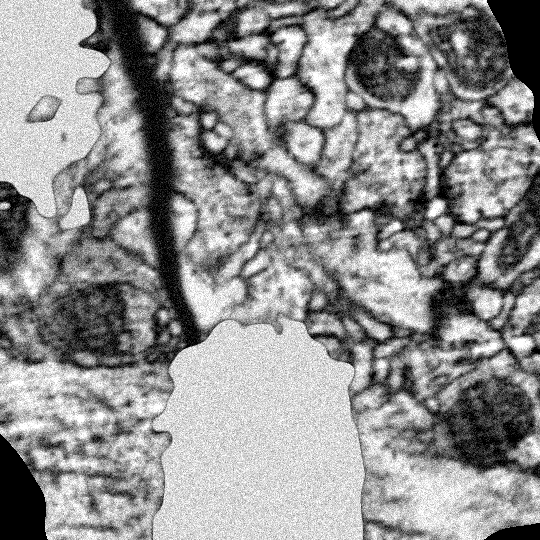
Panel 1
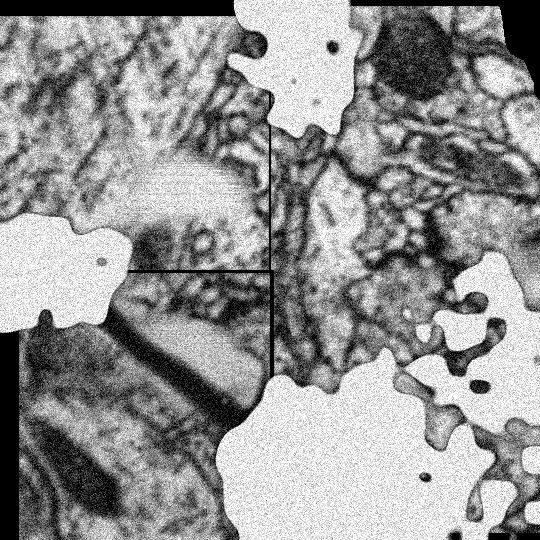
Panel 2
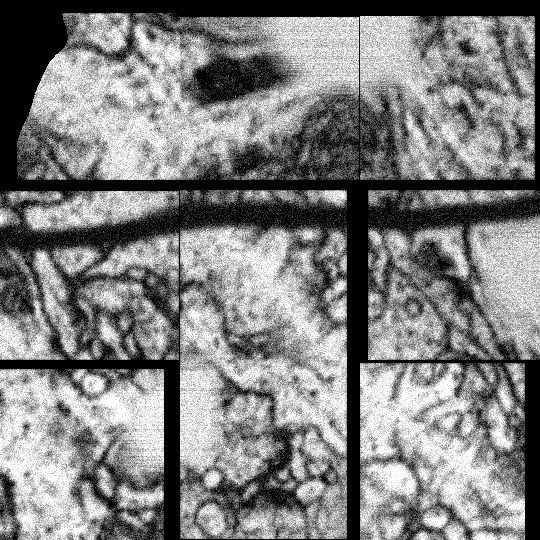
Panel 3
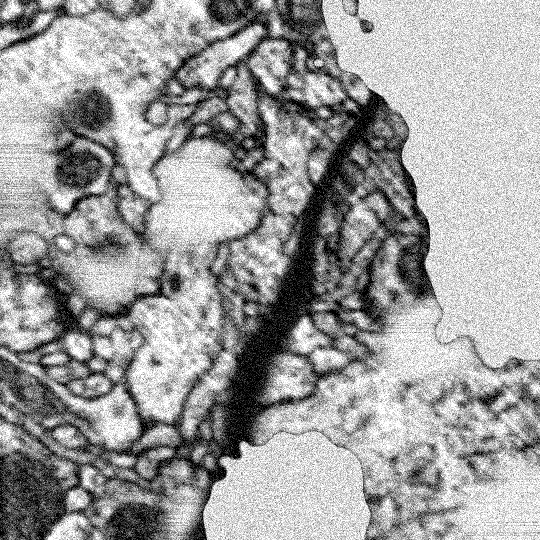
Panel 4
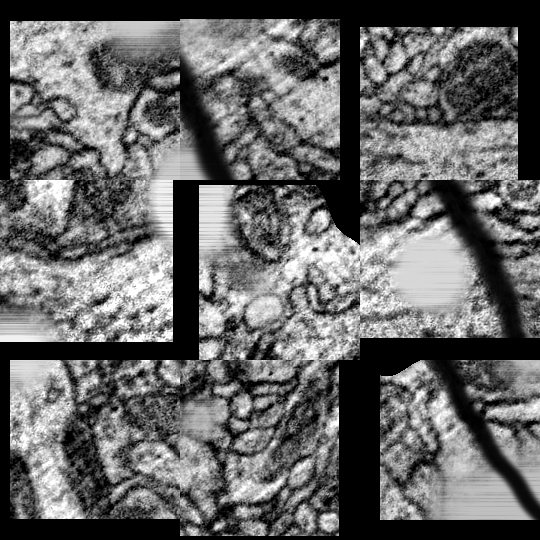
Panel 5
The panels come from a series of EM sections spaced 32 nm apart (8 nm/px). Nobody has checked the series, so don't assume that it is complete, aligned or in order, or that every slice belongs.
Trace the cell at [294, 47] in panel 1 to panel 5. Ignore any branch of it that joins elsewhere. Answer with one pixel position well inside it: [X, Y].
[63, 107]

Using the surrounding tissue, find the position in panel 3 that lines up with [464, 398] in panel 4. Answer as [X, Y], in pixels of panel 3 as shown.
[466, 148]

